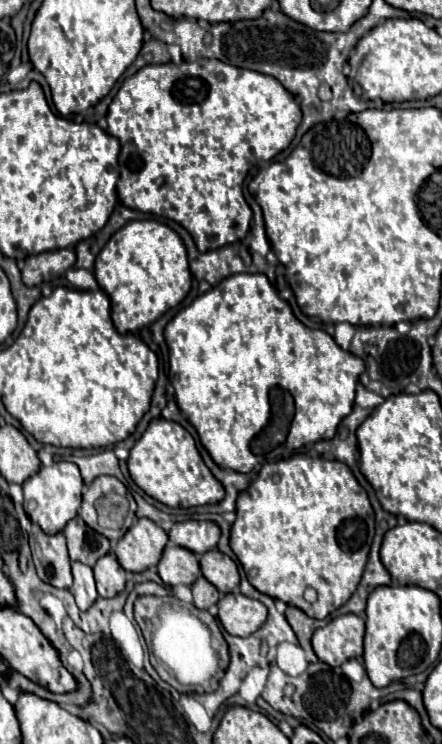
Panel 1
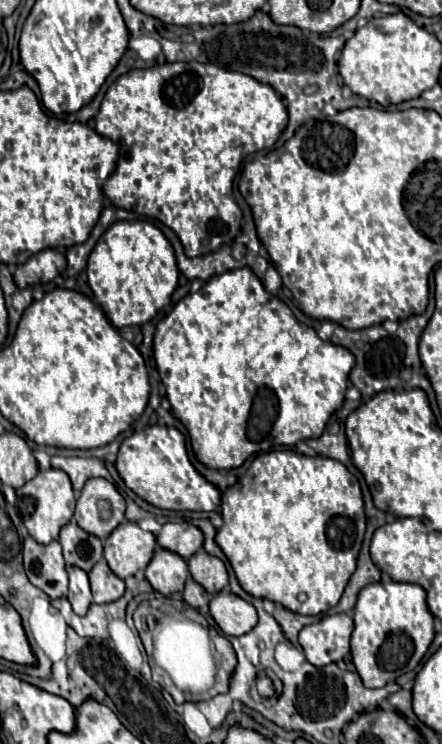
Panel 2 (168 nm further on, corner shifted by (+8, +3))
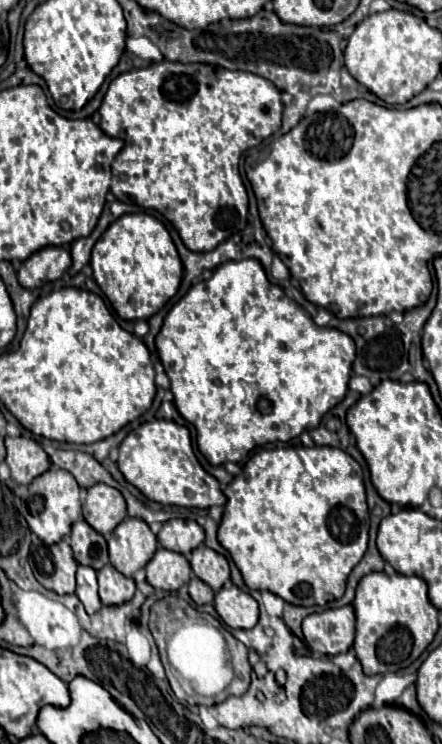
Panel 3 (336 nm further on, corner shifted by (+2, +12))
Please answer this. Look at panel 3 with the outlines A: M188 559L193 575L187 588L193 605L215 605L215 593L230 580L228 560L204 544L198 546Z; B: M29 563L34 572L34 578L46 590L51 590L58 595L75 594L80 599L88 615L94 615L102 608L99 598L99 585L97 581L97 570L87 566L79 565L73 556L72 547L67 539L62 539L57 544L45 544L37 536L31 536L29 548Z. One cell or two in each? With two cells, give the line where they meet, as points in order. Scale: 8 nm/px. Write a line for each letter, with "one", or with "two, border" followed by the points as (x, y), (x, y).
A: two, border (193, 575), (201, 579), (214, 593)
B: two, border (79, 565), (75, 571), (75, 593)

